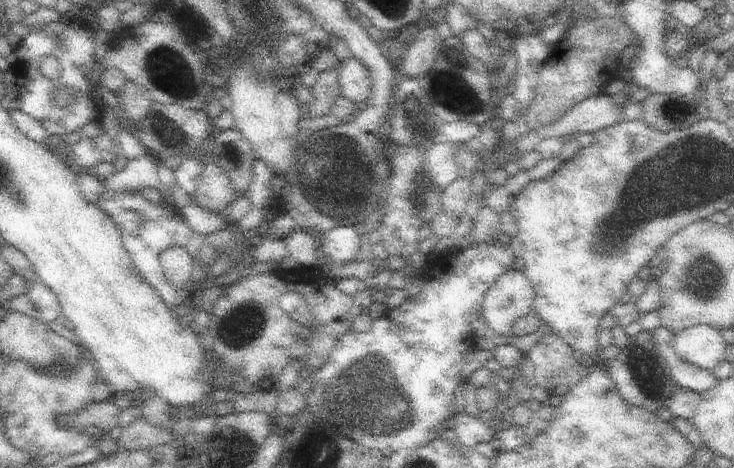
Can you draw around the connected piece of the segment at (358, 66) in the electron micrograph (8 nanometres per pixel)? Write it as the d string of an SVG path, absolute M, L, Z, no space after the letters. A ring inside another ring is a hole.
M349 56L339 68L339 90L341 96L349 98L357 106L363 106L371 92L371 80L367 68L353 56Z

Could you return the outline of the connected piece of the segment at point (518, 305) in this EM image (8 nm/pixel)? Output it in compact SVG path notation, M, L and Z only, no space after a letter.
M511 268L485 294L483 314L489 332L497 336L511 336L513 322L533 310L535 292L523 270Z

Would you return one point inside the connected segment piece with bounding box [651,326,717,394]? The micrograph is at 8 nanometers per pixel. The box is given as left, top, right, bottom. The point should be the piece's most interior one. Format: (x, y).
(685, 375)

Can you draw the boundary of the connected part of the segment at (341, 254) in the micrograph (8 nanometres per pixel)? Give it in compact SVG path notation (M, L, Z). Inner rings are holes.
M337 226L321 236L319 230L311 230L311 238L321 246L319 252L333 260L335 264L343 266L347 262L357 262L361 258L361 236L351 226Z

